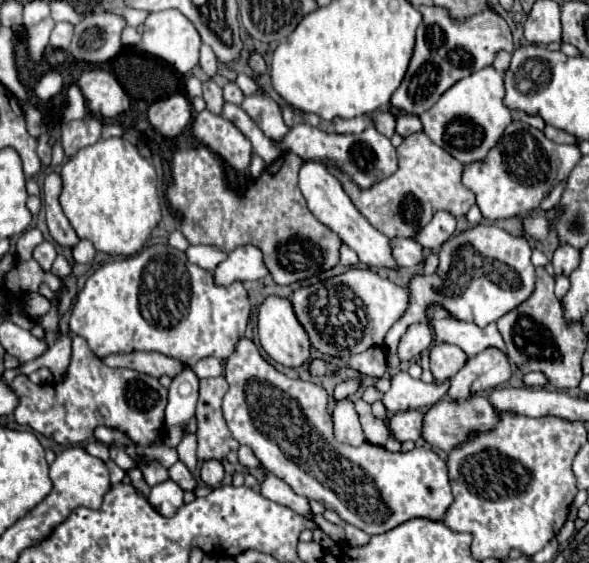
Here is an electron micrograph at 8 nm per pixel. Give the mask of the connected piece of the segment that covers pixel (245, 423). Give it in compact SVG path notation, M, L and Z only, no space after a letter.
M237 339L233 355L225 361L225 377L229 381L229 391L223 399L223 415L233 437L241 445L253 449L267 473L283 479L295 493L323 503L325 509L335 511L345 523L351 523L369 535L377 535L413 517L441 519L453 503L447 467L437 453L429 447L415 447L409 453L391 453L385 447L371 443L365 443L359 449L339 443L333 435L333 419L327 409L329 393L317 383L289 379L279 373L261 357L251 339Z

